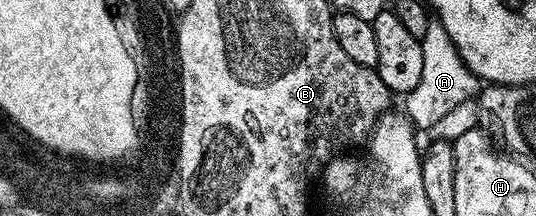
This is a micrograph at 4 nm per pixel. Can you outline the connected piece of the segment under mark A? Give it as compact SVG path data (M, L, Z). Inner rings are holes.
M432 18L421 40L423 55L423 73L420 82L405 95L407 119L422 132L428 132L440 122L453 107L473 99L480 90L480 81L473 71L467 67L456 50L455 43L448 37L448 32L437 18Z

